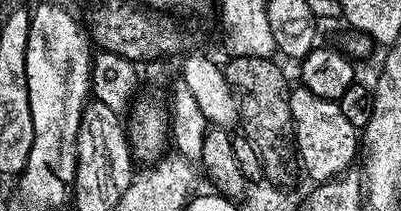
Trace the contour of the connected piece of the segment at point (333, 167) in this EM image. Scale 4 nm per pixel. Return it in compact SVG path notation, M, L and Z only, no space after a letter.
M303 85L289 94L289 105L293 115L294 143L312 183L319 185L341 178L360 155L360 131L344 116L339 102L322 100Z

